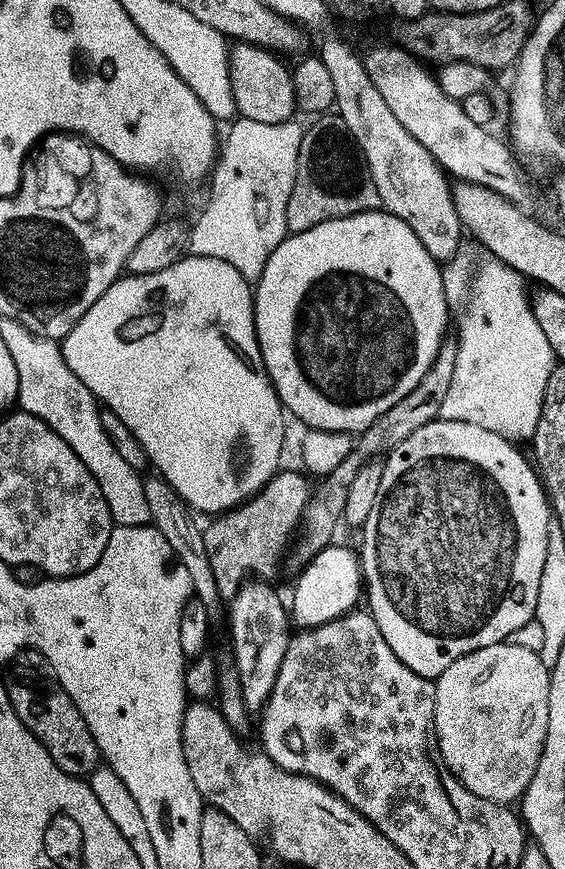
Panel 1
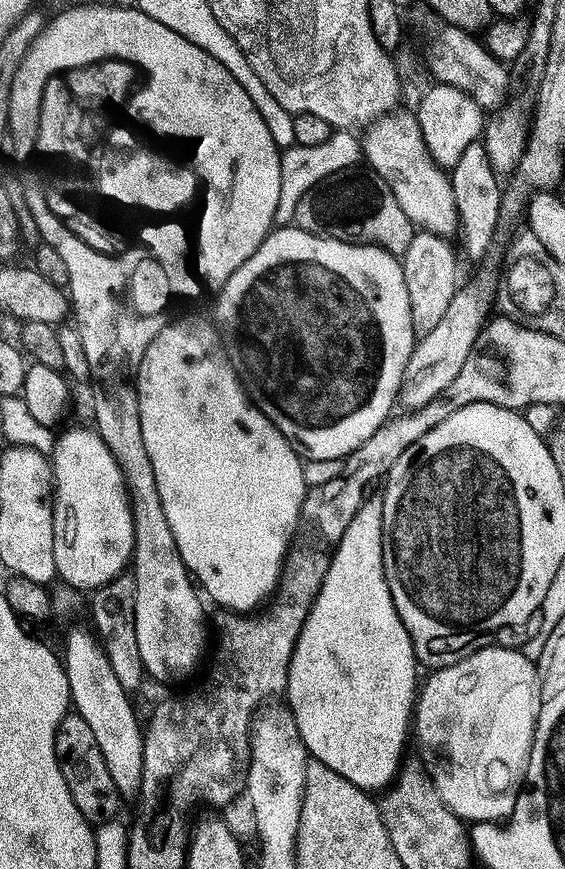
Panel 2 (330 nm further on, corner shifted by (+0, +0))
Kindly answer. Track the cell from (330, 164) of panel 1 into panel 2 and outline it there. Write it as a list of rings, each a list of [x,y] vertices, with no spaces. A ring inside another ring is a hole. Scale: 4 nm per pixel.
[[[364,166],[343,168],[310,186],[310,190],[298,198],[294,224],[315,236],[347,244],[373,244],[397,258],[403,257],[414,235],[414,225],[398,206],[386,182]]]

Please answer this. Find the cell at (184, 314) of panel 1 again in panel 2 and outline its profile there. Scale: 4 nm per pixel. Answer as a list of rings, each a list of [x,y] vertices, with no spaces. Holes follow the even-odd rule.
[[[174,320],[156,335],[140,363],[136,389],[140,395],[142,442],[146,442],[146,454],[150,454],[150,466],[154,466],[154,478],[158,482],[158,498],[162,498],[162,510],[166,510],[166,522],[170,522],[170,530],[174,530],[174,542],[178,542],[178,554],[182,554],[182,562],[188,567],[189,573],[198,578],[203,595],[209,601],[212,599],[214,603],[220,604],[216,606],[229,612],[255,613],[275,593],[276,585],[280,583],[280,567],[284,565],[284,556],[288,553],[288,546],[300,520],[300,507],[306,491],[300,453],[246,395],[231,362],[224,354],[224,345],[219,335],[209,323],[207,325],[202,320]]]

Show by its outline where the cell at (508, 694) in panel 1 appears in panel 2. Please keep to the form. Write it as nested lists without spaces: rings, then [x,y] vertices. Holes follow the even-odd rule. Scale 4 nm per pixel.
[[[477,647],[466,658],[462,658],[456,664],[445,668],[435,669],[428,681],[423,681],[418,692],[418,699],[414,705],[414,720],[418,725],[424,724],[420,732],[424,736],[432,736],[432,757],[426,760],[426,771],[432,777],[432,784],[438,790],[442,802],[465,822],[500,822],[511,817],[512,808],[516,804],[516,798],[522,791],[524,775],[530,762],[530,750],[534,742],[534,730],[536,729],[536,716],[540,713],[540,685],[538,683],[538,668],[535,663],[527,660],[529,657],[523,651],[515,652],[512,648],[484,648]]]

